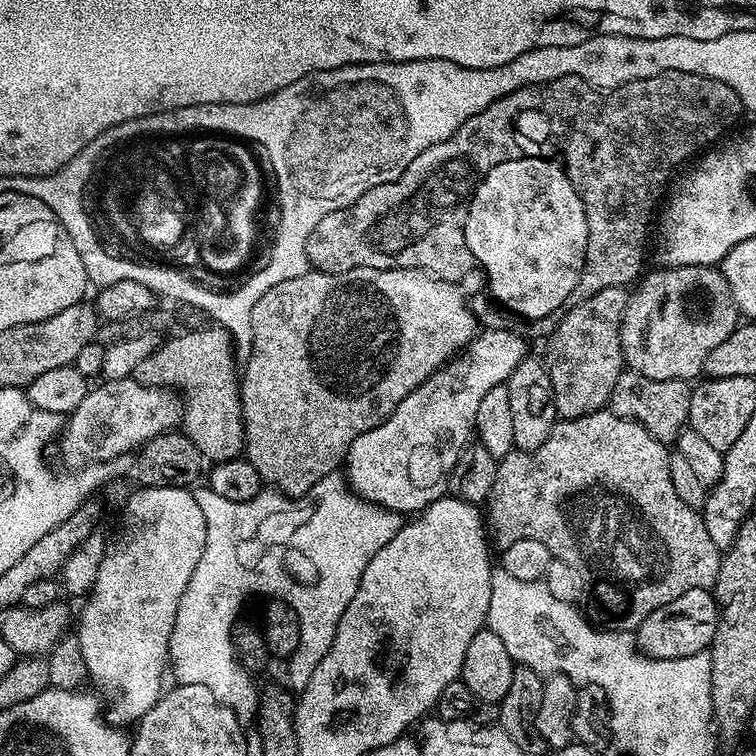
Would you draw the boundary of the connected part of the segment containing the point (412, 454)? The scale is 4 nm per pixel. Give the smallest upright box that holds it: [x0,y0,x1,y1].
[342,328,526,514]

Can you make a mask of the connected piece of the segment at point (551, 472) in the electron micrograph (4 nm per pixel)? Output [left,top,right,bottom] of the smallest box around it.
[486,410,722,633]

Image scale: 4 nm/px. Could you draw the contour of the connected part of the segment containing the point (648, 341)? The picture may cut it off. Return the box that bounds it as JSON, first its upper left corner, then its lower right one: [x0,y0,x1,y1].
[620,264,742,381]

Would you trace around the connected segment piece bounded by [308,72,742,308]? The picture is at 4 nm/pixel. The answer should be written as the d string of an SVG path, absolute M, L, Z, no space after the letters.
M663 72L654 78L626 82L607 90L594 88L577 76L519 88L498 98L486 106L486 110L466 118L466 122L462 122L450 138L422 150L422 154L418 154L418 158L414 158L414 162L410 162L410 166L406 166L404 173L394 182L374 186L349 208L326 214L326 218L314 226L308 239L309 265L318 272L419 268L439 280L460 282L474 268L472 255L466 246L464 223L468 201L477 184L491 168L513 160L518 153L554 158L560 152L562 167L584 203L588 227L584 269L567 303L568 308L573 308L586 302L586 298L594 298L598 290L631 285L645 271L644 243L648 240L648 223L652 220L656 203L658 208L669 187L672 171L683 160L691 161L701 150L715 145L719 141L716 139L739 118L740 112L742 105L738 94L734 94L726 82L689 72Z

